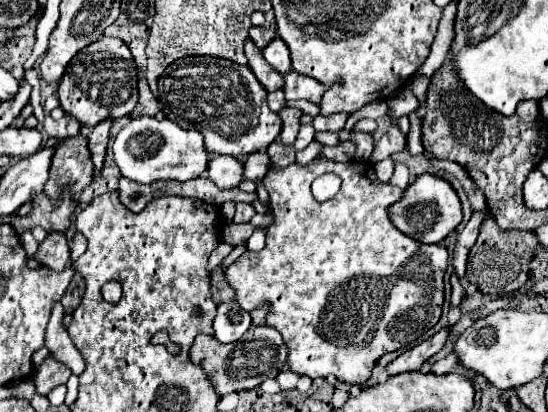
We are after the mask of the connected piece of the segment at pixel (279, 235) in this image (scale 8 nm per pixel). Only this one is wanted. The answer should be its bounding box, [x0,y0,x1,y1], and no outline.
[225,159,449,385]

